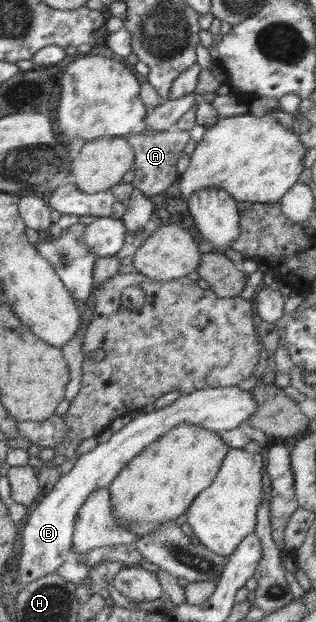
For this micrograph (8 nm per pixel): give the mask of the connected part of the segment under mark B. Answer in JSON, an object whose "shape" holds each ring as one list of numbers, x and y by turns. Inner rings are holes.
{"shape":[[238,385,194,390,189,394,181,394,169,406,137,415,130,423,113,433,107,442,98,443,91,452,75,458,69,473,59,477,52,490,37,503,37,508,27,517,18,569,21,588,42,576,55,573,63,562,73,559,72,536,79,508,95,489,108,488,116,474,146,446,182,422,217,432,233,430,251,417,255,409,256,400,251,391,243,390]]}

